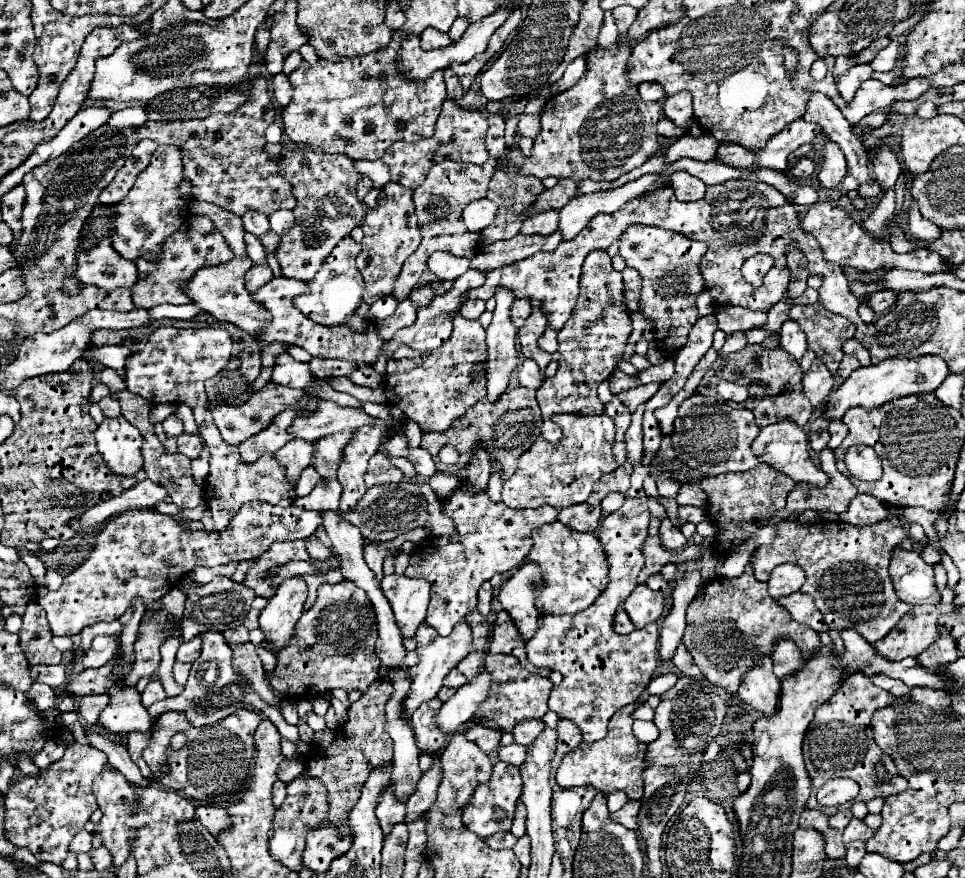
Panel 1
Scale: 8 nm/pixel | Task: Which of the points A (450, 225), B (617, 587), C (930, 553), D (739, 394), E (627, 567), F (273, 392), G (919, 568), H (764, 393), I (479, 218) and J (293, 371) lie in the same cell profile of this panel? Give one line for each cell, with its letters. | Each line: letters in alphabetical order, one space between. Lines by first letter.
A
B E
C
D
F
G
H
I
J

